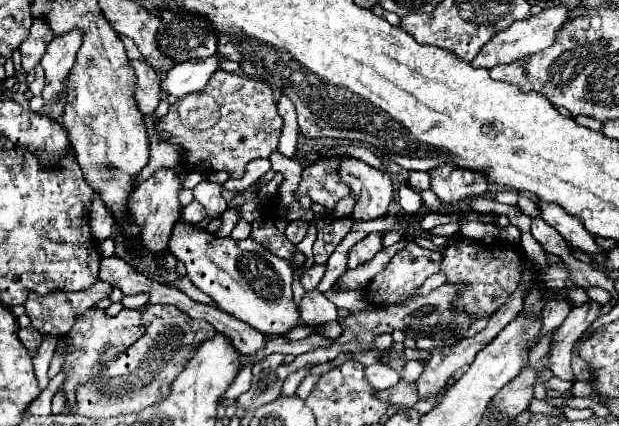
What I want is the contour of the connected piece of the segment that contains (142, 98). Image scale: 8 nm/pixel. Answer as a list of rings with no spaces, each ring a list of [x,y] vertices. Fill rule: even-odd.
[[[130,60],[130,66],[134,68],[136,72],[136,90],[134,90],[134,98],[140,106],[140,110],[146,114],[146,116],[152,116],[154,118],[154,132],[160,140],[168,140],[170,136],[166,136],[166,132],[162,130],[156,130],[158,126],[158,118],[154,116],[158,104],[160,104],[160,80],[156,76],[156,72],[142,60]]]

